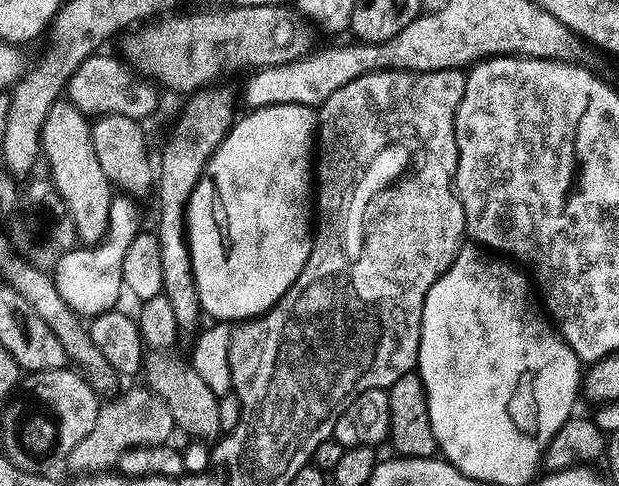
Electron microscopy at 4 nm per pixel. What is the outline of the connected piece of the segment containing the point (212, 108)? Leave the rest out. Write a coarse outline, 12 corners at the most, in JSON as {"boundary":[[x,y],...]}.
{"boundary":[[209,85],[158,155],[162,294],[181,332],[202,319],[188,198],[238,118]]}

